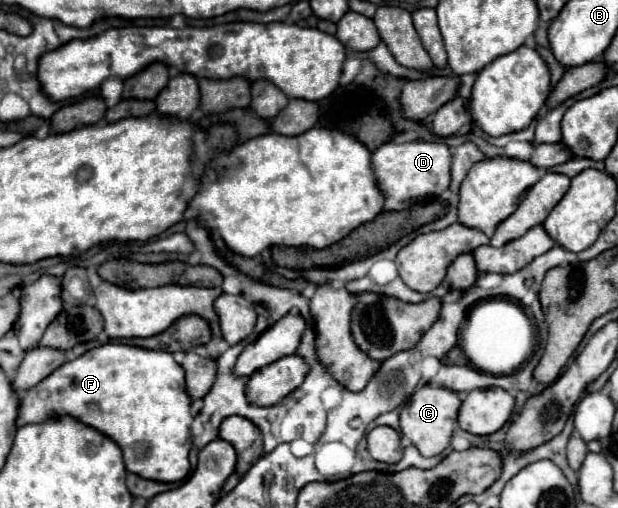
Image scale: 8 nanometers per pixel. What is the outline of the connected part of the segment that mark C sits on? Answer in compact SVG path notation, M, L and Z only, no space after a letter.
M433 385L419 387L411 401L401 411L401 433L413 441L421 455L433 457L439 455L451 441L453 429L457 427L457 413L461 407L461 399L451 389L441 389Z

